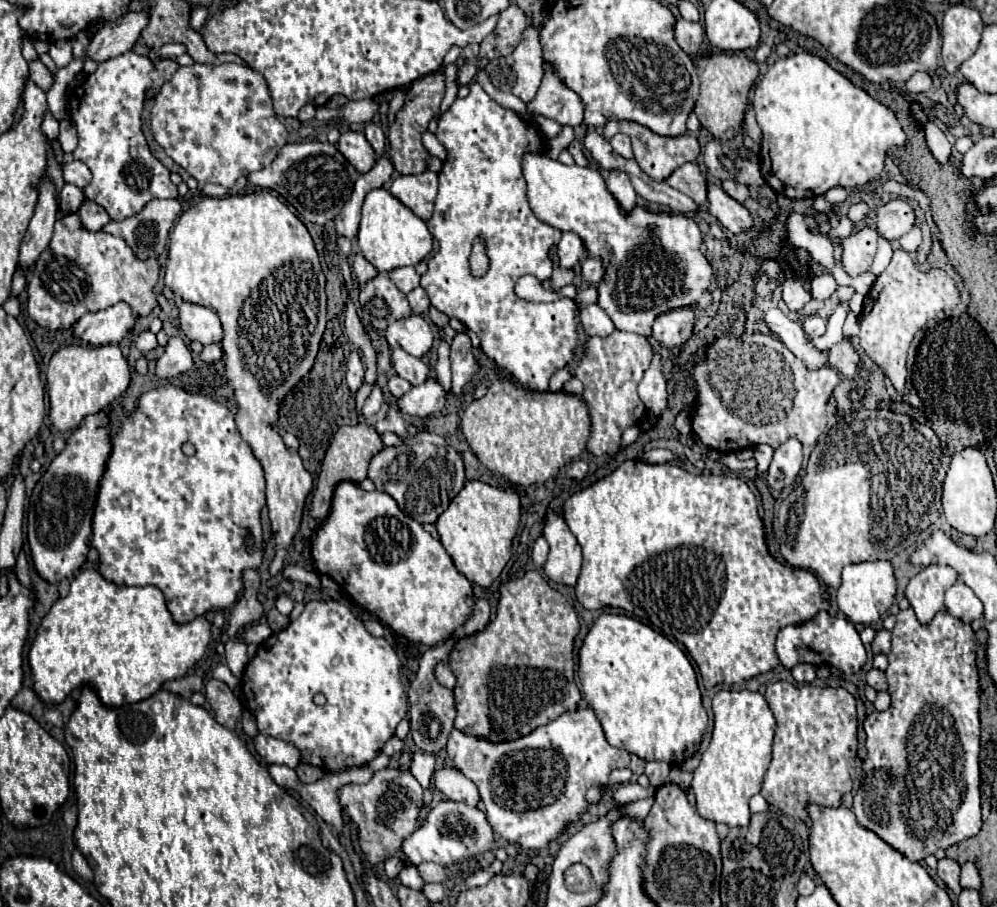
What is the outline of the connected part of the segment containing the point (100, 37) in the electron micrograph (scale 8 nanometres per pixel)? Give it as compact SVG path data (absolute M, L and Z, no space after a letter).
M143 7L137 13L127 11L119 19L107 21L91 39L87 55L91 59L95 59L97 63L123 55L125 51L129 51L135 45L135 41L139 39L141 31L147 27L147 23L149 23L147 7Z

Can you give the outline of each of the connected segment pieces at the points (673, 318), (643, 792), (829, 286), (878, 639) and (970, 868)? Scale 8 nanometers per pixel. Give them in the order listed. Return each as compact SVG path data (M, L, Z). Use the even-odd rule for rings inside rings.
M689 305L687 309L677 309L671 313L663 313L657 317L657 325L661 325L661 339L659 343L671 349L683 347L683 343L689 339L693 333L695 326L695 311ZM665 335L673 335L673 337L665 337Z
M627 783L627 785L619 785L613 793L613 799L617 801L617 807L637 801L637 799L645 799L649 795L653 795L655 787L641 787L639 783Z
M823 273L819 277L813 277L811 283L809 283L809 291L811 291L811 297L817 299L817 301L825 301L833 295L837 283L833 279L831 273Z
M877 629L877 635L875 635L875 641L871 643L871 649L873 649L873 653L887 655L891 651L891 631Z
M967 861L961 865L961 887L973 887L973 889L981 889L981 877L979 877L979 869L975 863Z

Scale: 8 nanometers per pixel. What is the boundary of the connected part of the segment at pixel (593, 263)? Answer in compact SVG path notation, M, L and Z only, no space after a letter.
M587 257L581 263L581 273L587 285L599 285L599 281L603 279L603 263L597 257Z

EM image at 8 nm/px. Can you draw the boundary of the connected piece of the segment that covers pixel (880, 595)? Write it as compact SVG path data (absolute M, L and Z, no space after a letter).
M865 561L847 565L843 569L843 583L837 591L837 605L847 615L847 619L855 625L875 625L883 619L889 607L895 603L897 581L891 561Z

